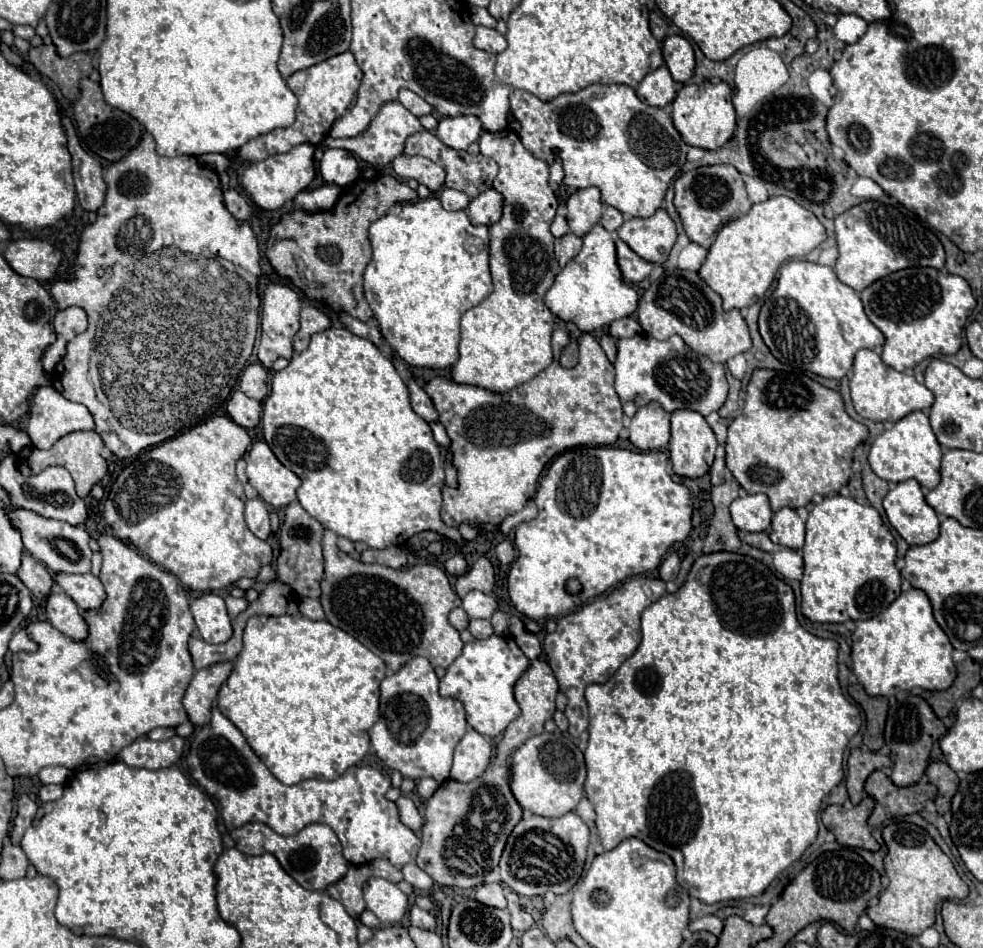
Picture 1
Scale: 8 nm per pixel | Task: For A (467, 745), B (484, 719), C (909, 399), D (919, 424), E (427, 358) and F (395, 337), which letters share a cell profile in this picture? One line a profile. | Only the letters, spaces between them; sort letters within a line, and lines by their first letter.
A
B
C
D
E F

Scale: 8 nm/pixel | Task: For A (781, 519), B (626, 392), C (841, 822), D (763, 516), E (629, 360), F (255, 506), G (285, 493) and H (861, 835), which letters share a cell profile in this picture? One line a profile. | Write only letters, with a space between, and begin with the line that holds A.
A
B E
C H
D
F
G

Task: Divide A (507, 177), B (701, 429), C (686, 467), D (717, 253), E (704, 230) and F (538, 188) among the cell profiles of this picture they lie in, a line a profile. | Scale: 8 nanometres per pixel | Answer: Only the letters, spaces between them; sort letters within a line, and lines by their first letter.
A F
B C
D
E

